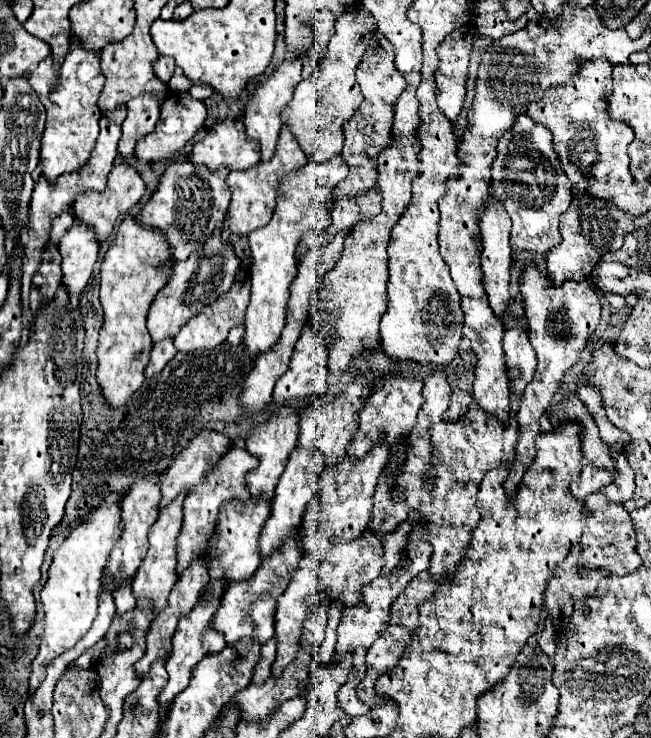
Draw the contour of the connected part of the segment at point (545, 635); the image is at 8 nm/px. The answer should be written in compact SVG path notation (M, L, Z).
M547 619L545 621L545 629L543 629L543 633L541 633L541 637L539 637L539 647L545 651L545 655L547 657L553 657L556 651L556 639L558 635L556 628L553 625L553 621L551 619Z

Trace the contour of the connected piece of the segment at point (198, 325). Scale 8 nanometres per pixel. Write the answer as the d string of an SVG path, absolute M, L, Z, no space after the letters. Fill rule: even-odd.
M239 267L233 287L221 295L221 299L217 299L215 303L211 303L209 307L205 307L205 311L201 311L201 315L195 315L193 319L189 319L189 323L185 323L185 327L181 327L181 331L175 335L175 347L179 351L195 351L195 349L211 349L221 345L227 339L227 333L243 323L245 317L245 309L249 305L249 295L251 295L251 283L249 283L249 271L245 267Z

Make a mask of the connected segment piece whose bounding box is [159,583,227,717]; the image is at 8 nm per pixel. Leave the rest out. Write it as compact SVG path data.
M213 583L213 599L209 603L199 603L197 601L197 607L193 607L193 611L189 611L189 615L183 615L177 623L177 633L173 635L173 651L167 659L167 673L169 673L169 683L165 685L165 689L161 691L159 695L159 703L161 703L161 717L167 713L167 705L175 699L177 693L181 693L187 685L189 685L189 679L191 679L191 671L193 671L193 665L199 663L205 655L209 653L219 653L227 643L225 643L225 637L219 633L219 631L213 631L209 627L209 619L213 619L213 615L217 613L217 607L221 605L221 583Z

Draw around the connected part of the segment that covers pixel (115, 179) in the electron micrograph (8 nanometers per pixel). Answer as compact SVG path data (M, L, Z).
M115 159L113 171L109 171L109 179L107 179L105 191L89 191L89 195L83 195L83 199L75 199L73 215L77 219L81 219L83 223L91 225L95 229L95 233L97 233L97 239L103 241L103 239L107 239L111 235L119 213L121 211L129 211L143 195L145 195L145 183L139 177L137 169L127 165L125 161Z

